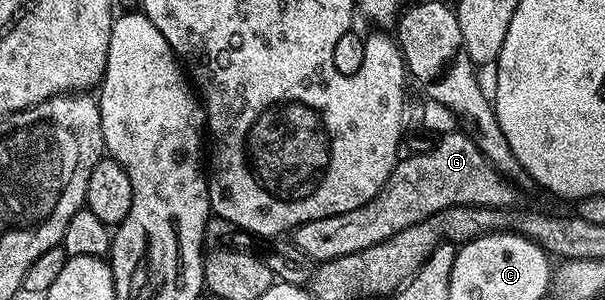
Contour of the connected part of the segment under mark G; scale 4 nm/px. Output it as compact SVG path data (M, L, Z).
M464 132L442 133L434 141L437 142L422 153L402 156L385 186L363 207L297 226L291 233L293 245L311 262L320 263L375 247L375 243L383 243L391 235L456 205L511 209L518 204L518 186L508 181Z

